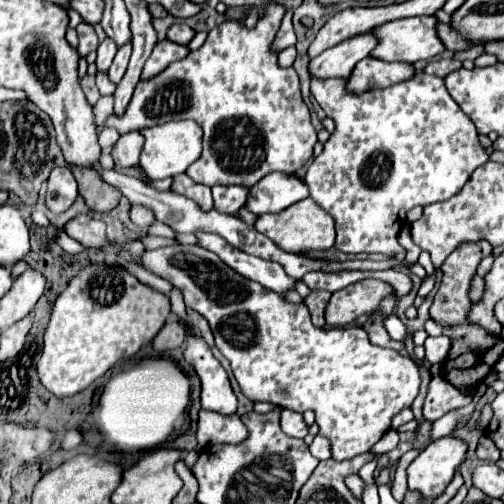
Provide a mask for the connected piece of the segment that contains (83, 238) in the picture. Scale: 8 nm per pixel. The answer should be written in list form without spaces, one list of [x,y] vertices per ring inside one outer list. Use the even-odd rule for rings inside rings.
[[[79,213],[71,221],[67,221],[65,233],[81,241],[89,249],[103,249],[108,245],[105,221],[93,219],[87,213]]]

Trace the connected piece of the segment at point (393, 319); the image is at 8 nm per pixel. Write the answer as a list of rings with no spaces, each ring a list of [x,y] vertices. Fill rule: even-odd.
[[[395,314],[385,320],[385,328],[393,340],[402,341],[407,336],[405,325]]]

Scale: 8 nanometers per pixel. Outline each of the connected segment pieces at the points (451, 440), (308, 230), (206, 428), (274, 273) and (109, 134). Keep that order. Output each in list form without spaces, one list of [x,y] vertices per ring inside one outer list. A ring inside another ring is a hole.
[[[441,437],[419,453],[407,467],[409,489],[421,493],[427,503],[433,503],[451,483],[455,469],[465,457],[467,445],[455,437]]]
[[[303,199],[275,215],[259,215],[255,221],[255,229],[289,253],[327,251],[335,243],[335,221],[323,209],[319,209],[319,205],[315,205],[313,199]]]
[[[205,409],[199,411],[199,429],[197,429],[199,447],[205,447],[207,443],[241,443],[245,437],[247,429],[241,423],[239,415],[227,417]]]
[[[197,231],[195,237],[203,249],[213,251],[225,265],[235,269],[235,273],[239,273],[241,277],[249,277],[251,281],[257,281],[259,285],[279,293],[281,297],[285,297],[297,285],[297,279],[287,277],[283,265],[243,253],[241,249],[227,245],[227,241],[223,241],[223,237],[217,237],[217,233]]]
[[[105,128],[98,135],[98,143],[102,149],[106,147],[111,147],[116,143],[119,137],[120,137],[120,134],[116,129]]]

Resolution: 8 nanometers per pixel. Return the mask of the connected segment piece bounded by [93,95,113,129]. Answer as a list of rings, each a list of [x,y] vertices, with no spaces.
[[[109,95],[109,97],[101,97],[99,99],[99,103],[95,105],[95,123],[97,123],[97,129],[99,129],[99,125],[101,125],[101,121],[105,119],[105,115],[107,113],[111,113],[111,109],[113,109],[113,95]]]

